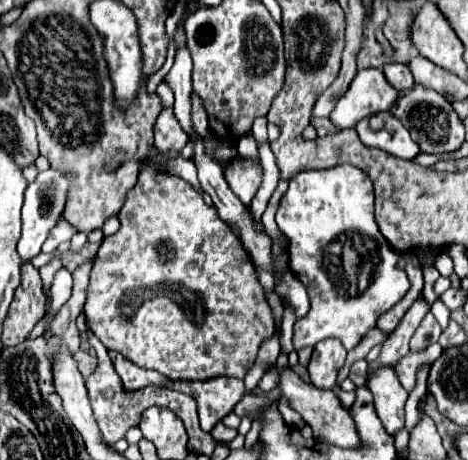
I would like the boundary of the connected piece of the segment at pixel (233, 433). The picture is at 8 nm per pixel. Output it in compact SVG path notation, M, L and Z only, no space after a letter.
M220 421L220 423L212 429L212 435L214 435L218 441L229 443L238 435L238 430L226 427L226 425Z

